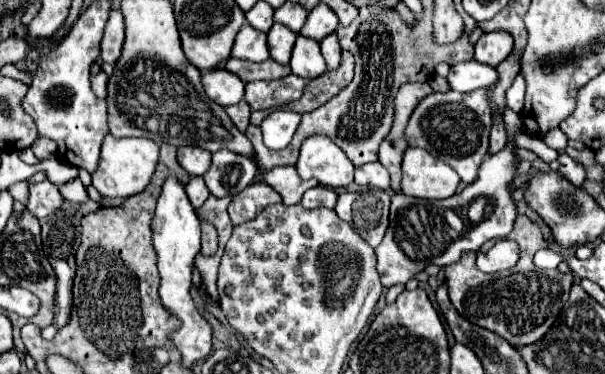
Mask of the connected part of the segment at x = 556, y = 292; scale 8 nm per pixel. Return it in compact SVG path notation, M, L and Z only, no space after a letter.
M528 216L516 218L514 230L508 238L518 242L520 246L518 264L506 272L484 274L476 268L476 252L464 252L458 262L448 266L450 300L460 316L470 320L472 324L504 336L504 340L508 340L512 346L532 344L540 340L540 336L544 336L544 332L548 332L548 328L556 320L562 304L568 300L574 274L562 274L560 270L540 270L534 266L532 242L546 242L548 246L548 240L542 236L540 226Z

